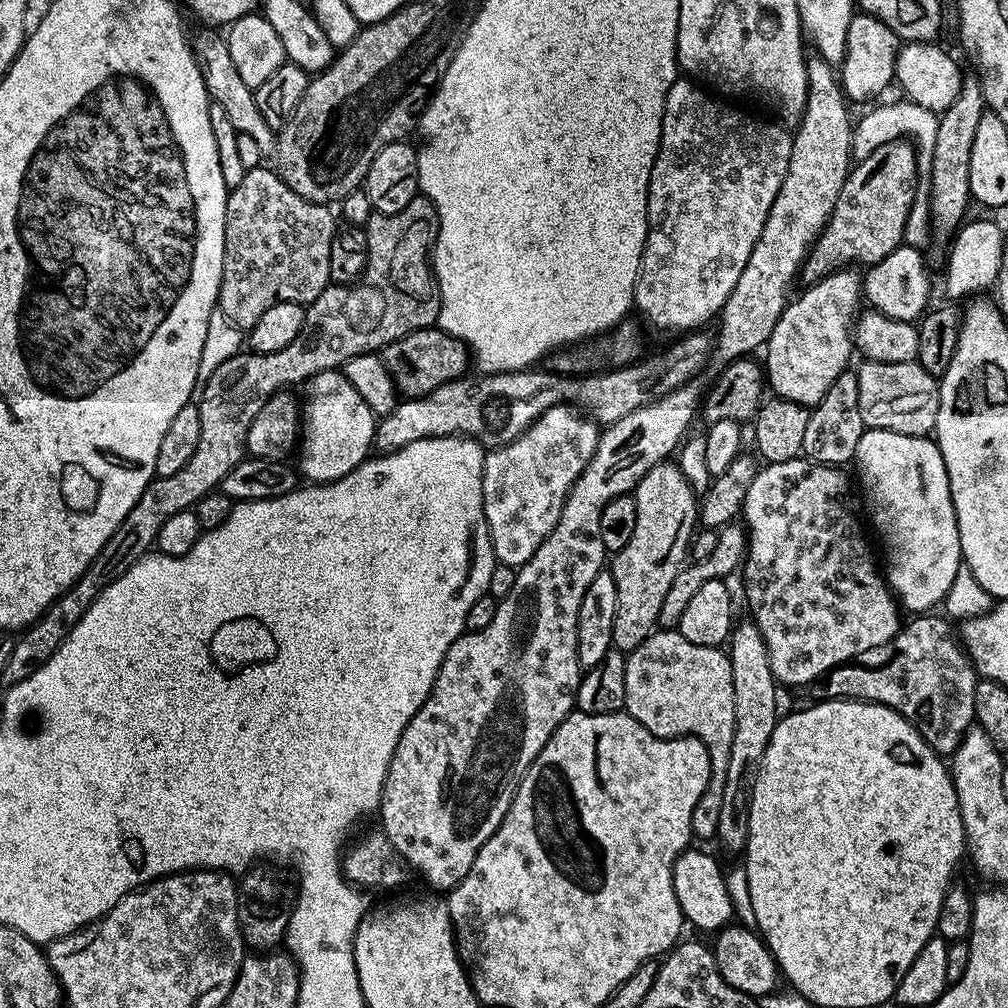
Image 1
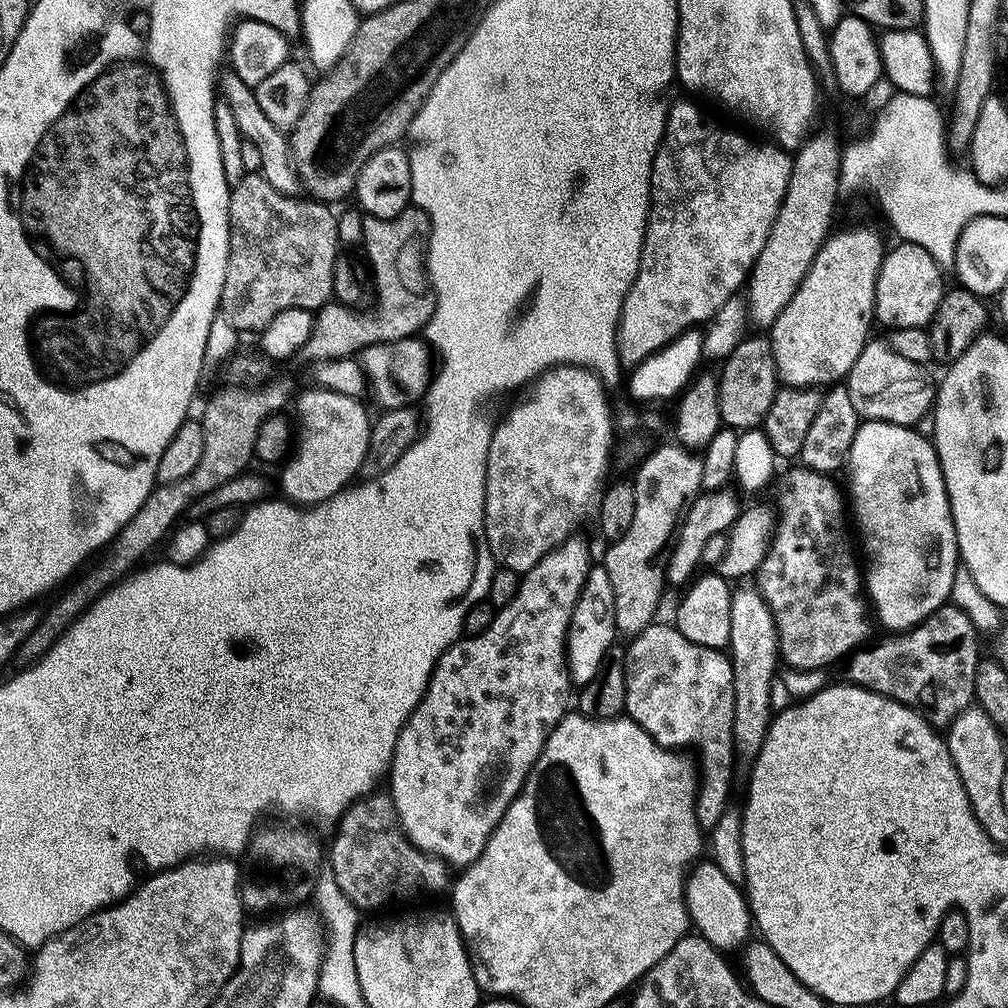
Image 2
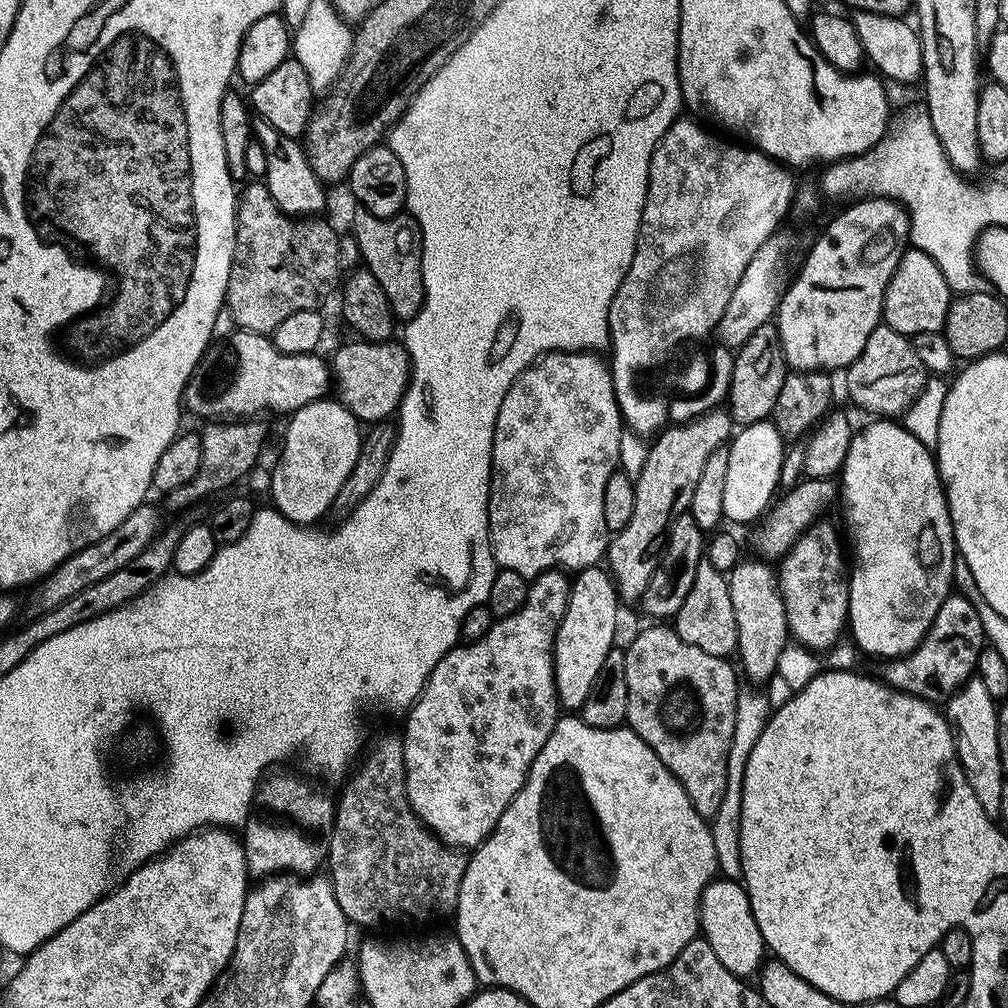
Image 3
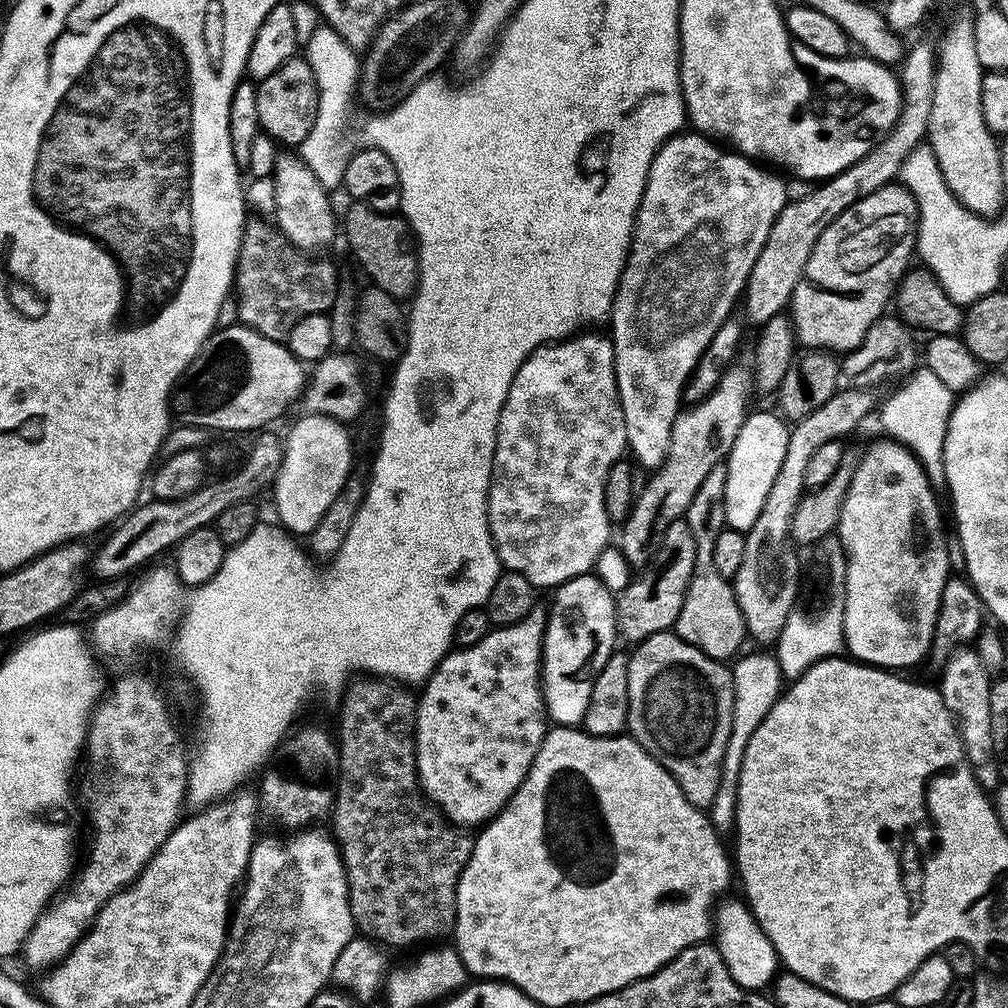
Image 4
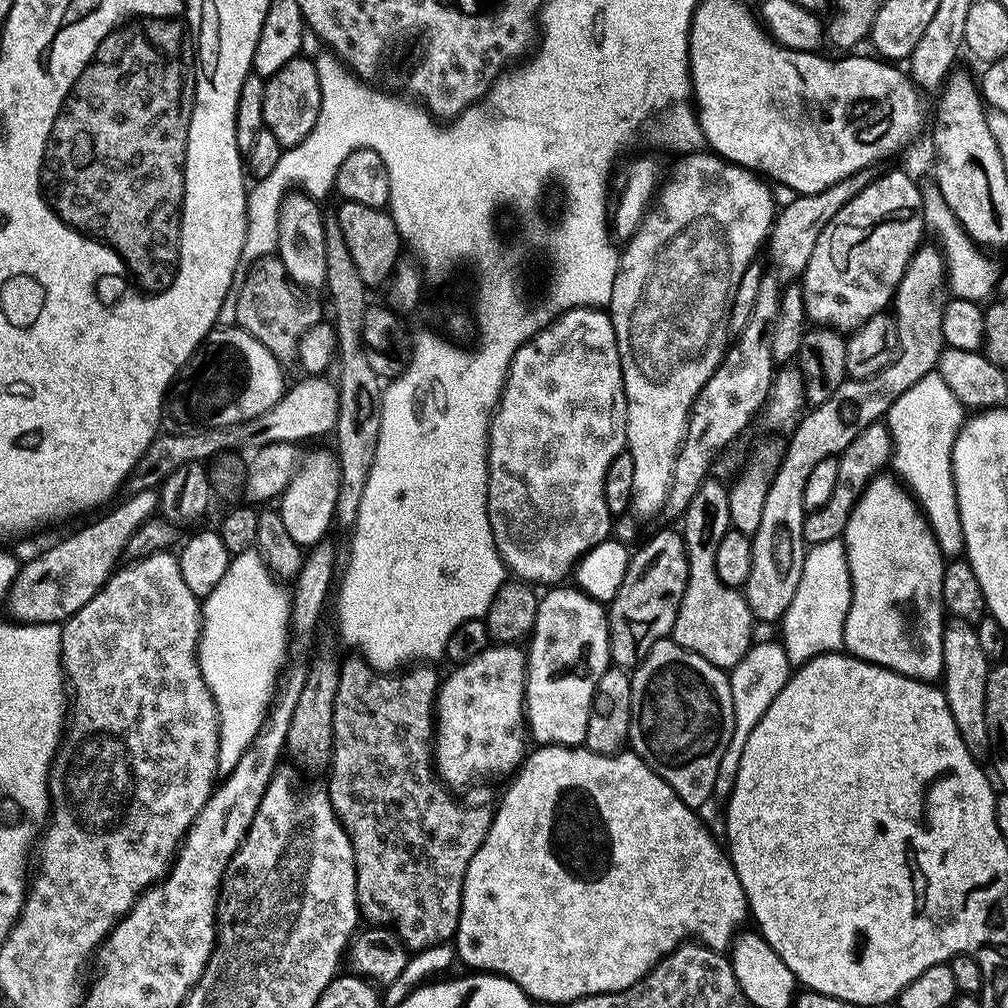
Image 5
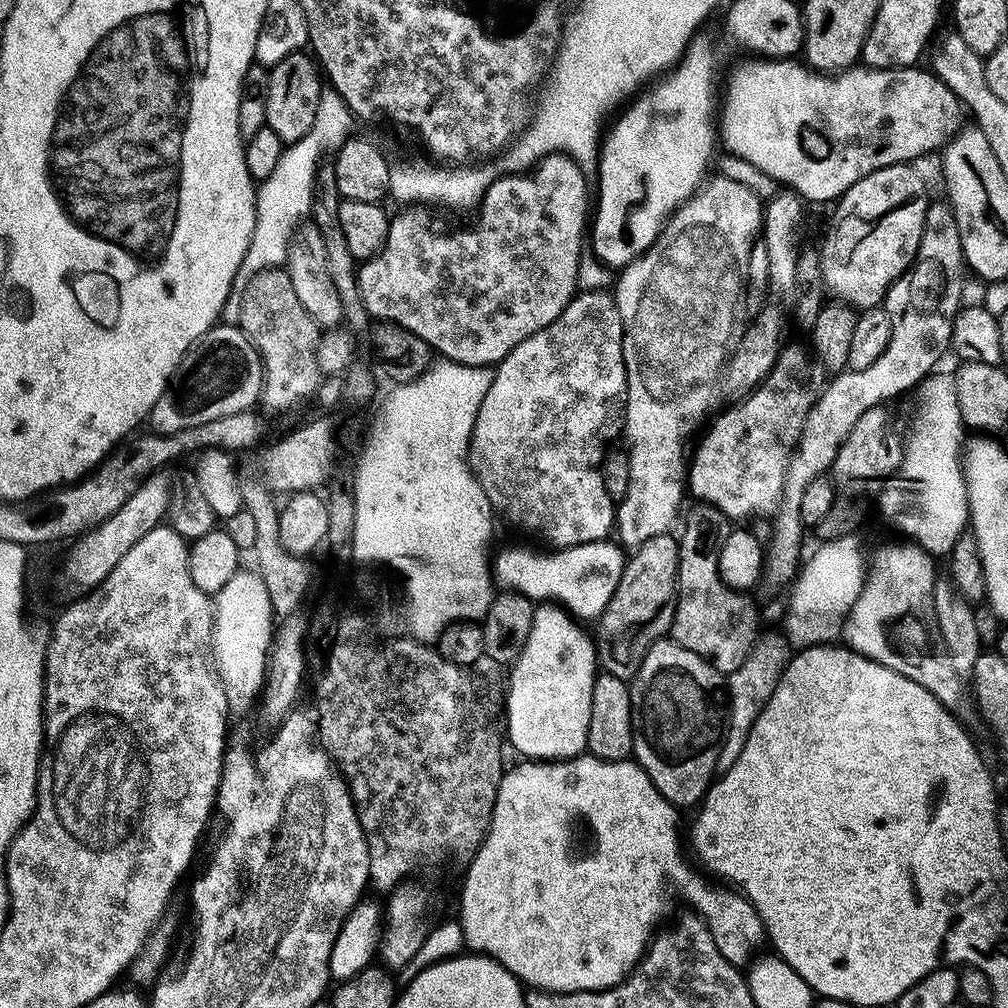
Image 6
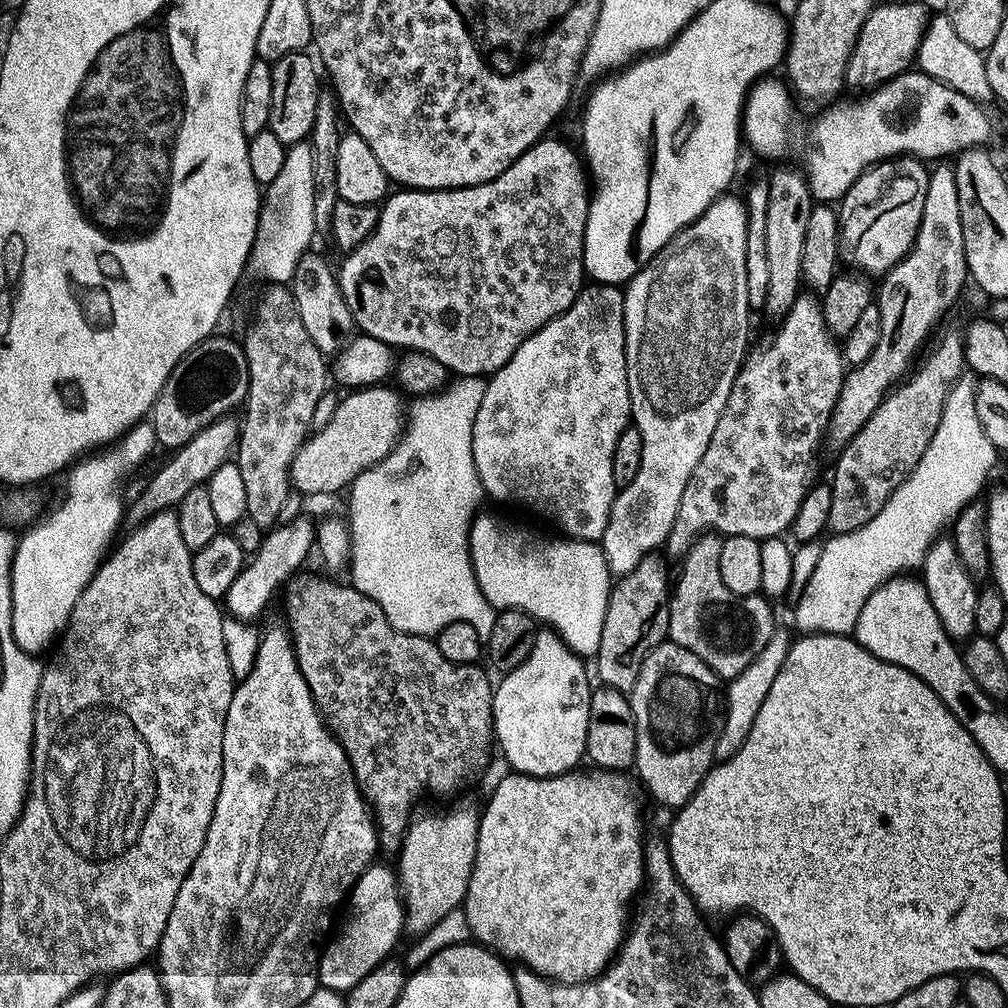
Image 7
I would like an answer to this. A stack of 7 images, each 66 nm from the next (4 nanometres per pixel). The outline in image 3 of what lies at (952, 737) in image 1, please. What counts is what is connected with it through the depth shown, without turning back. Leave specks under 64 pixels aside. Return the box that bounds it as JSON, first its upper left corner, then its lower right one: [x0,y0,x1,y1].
[883,594,984,706]

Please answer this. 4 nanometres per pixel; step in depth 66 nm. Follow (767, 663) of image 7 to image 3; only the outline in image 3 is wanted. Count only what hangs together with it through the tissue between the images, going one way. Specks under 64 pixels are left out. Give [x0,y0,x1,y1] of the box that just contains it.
[710,690,770,880]

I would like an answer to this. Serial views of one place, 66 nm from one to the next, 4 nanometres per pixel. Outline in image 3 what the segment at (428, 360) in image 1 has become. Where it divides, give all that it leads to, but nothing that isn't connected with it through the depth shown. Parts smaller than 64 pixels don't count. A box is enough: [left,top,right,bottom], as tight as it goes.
[330,339,412,426]

